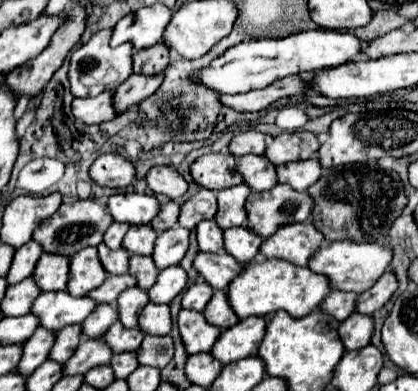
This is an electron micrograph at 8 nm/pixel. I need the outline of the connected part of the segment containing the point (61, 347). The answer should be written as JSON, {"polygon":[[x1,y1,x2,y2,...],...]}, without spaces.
{"polygon":[[71,325,71,327,61,329,55,335,55,345,49,351,49,359,57,361,57,363,67,363,67,359,73,355,79,341,81,341,81,327,79,325]]}

